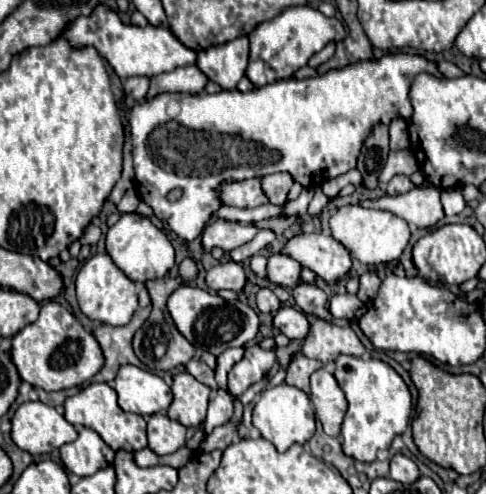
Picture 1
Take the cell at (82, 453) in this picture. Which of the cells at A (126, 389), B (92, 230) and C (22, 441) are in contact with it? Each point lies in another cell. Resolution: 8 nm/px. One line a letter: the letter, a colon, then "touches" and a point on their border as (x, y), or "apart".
A: apart
B: apart
C: touches (71, 441)

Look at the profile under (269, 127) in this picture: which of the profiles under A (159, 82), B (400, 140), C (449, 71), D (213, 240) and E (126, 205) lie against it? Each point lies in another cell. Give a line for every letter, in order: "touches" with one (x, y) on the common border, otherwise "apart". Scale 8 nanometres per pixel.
A: touches (176, 92)
B: touches (396, 119)
C: touches (439, 69)
D: touches (205, 225)
E: touches (137, 193)

